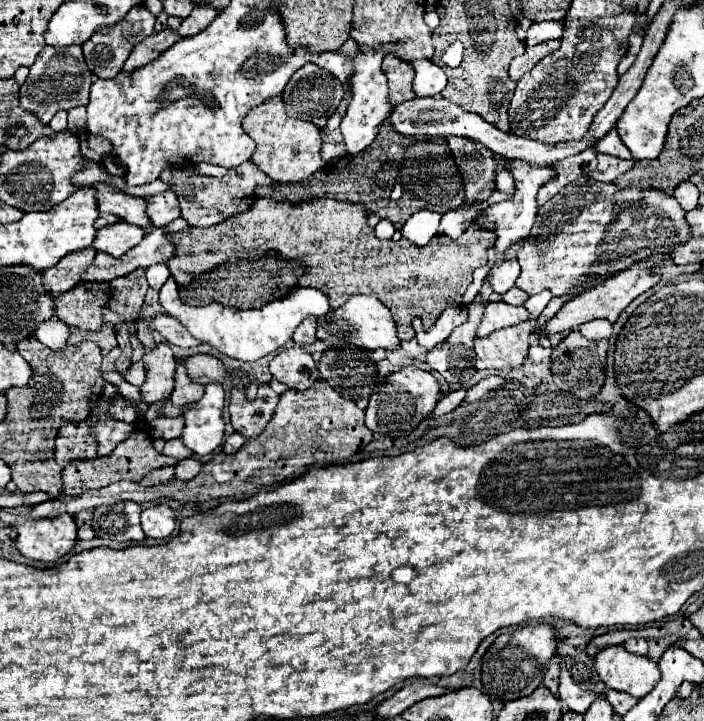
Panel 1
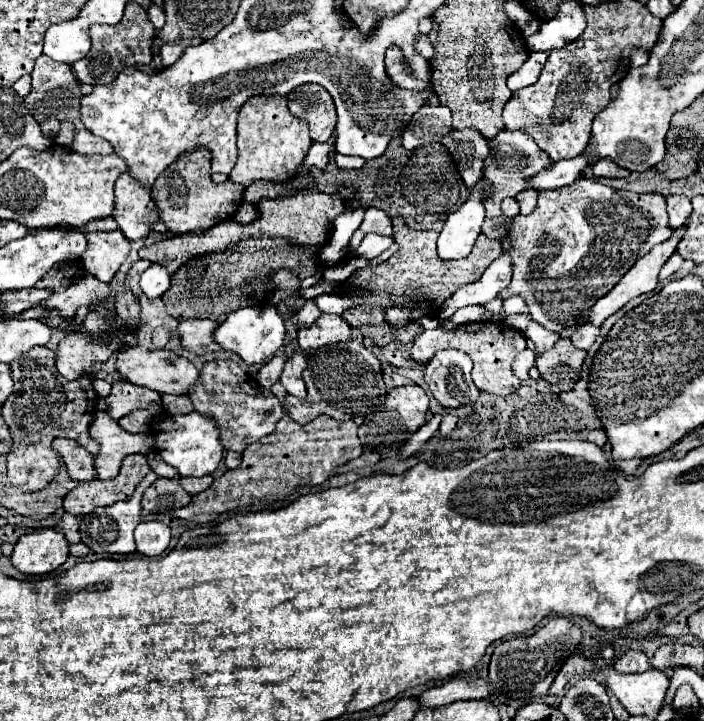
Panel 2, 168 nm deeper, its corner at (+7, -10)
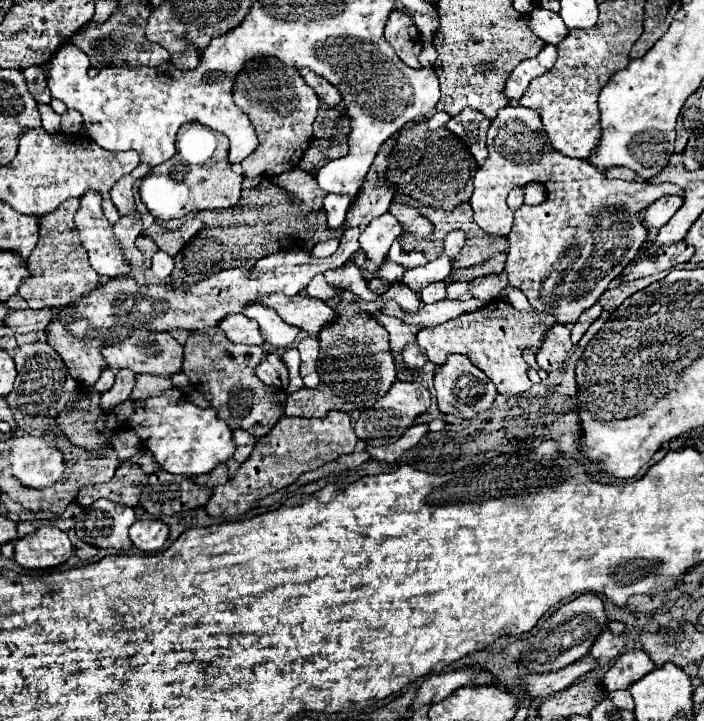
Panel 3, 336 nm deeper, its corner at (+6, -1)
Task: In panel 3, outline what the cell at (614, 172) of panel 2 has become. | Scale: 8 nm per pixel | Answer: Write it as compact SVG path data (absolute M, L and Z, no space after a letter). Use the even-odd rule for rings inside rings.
M613 167L613 169L607 169L607 171L605 171L605 177L607 177L607 179L635 181L635 179L637 179L637 173L631 171L631 169L625 169L625 167Z

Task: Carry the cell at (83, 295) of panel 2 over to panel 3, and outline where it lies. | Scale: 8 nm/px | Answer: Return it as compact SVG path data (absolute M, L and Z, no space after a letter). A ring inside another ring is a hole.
M43 307L37 311L33 311L33 309L11 311L5 319L5 325L11 327L11 331L15 331L15 333L41 331L51 323L51 319L55 319L57 313L59 313L59 309L55 309L55 307Z

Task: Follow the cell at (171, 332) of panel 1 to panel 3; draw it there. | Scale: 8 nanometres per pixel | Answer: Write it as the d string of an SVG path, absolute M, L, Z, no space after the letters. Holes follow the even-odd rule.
M241 313L235 315L227 315L225 319L221 319L221 323L217 325L227 339L231 339L233 343L245 343L245 345L263 345L259 327L255 321L247 319Z

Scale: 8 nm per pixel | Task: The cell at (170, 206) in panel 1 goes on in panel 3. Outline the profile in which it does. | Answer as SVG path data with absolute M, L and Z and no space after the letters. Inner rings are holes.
M139 163L129 175L121 177L109 191L111 201L115 203L119 215L131 215L137 207L135 207L135 183L139 179L143 179L149 173L149 167L145 163Z

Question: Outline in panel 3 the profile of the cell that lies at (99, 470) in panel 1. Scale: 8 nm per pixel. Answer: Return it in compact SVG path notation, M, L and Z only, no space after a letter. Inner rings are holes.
M125 461L117 467L117 471L109 483L83 487L75 501L83 507L89 507L95 499L105 497L105 499L121 503L121 505L137 507L139 495L141 495L145 483L147 483L147 475L141 471L141 467L133 465L133 461Z

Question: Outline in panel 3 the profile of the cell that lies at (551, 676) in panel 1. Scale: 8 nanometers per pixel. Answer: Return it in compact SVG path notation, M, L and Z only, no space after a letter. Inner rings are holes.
M603 631L597 637L597 643L593 643L593 647L589 649L589 657L597 663L597 667L605 667L609 665L625 647L625 637L623 635L613 635L611 631Z

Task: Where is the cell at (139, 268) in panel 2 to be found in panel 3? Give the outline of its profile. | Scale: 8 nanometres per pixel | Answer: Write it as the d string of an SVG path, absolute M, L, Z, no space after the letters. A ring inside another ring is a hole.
M139 237L135 245L137 245L137 249L143 253L143 259L145 259L145 269L149 269L149 263L151 263L153 253L157 251L157 245L155 245L155 243L153 243L153 239L149 239L149 237Z

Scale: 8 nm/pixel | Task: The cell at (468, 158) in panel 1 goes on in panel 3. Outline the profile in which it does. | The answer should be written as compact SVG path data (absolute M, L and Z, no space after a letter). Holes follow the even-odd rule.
M463 109L459 115L451 117L447 121L447 129L451 133L455 133L471 151L471 155L475 157L477 165L481 165L487 159L487 145L485 145L485 135L489 129L489 119L475 111L475 109Z

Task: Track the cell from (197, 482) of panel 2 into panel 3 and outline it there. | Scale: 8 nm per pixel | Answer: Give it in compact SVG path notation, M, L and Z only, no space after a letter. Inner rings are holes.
M225 463L217 465L217 467L209 473L209 475L199 475L199 477L193 477L193 481L195 481L197 485L205 485L205 487L223 485L223 483L227 483L227 479L229 479L229 475L227 475L227 467L225 467Z

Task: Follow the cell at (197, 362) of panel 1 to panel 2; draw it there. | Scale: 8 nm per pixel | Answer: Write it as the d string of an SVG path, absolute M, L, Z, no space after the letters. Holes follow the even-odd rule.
M132 346L124 352L118 352L116 370L124 376L124 380L160 394L186 394L188 388L198 380L198 370L188 358L174 356L172 350L148 350L146 346Z

